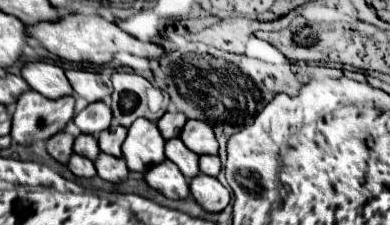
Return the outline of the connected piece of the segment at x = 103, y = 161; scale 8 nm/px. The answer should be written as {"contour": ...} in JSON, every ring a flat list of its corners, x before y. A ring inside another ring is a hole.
{"contour":[[101,152,99,158,95,160,95,168,97,168,97,174,103,180,113,182,113,184,125,182,129,178,129,168,125,166,125,160,123,158,113,158,105,152]]}

